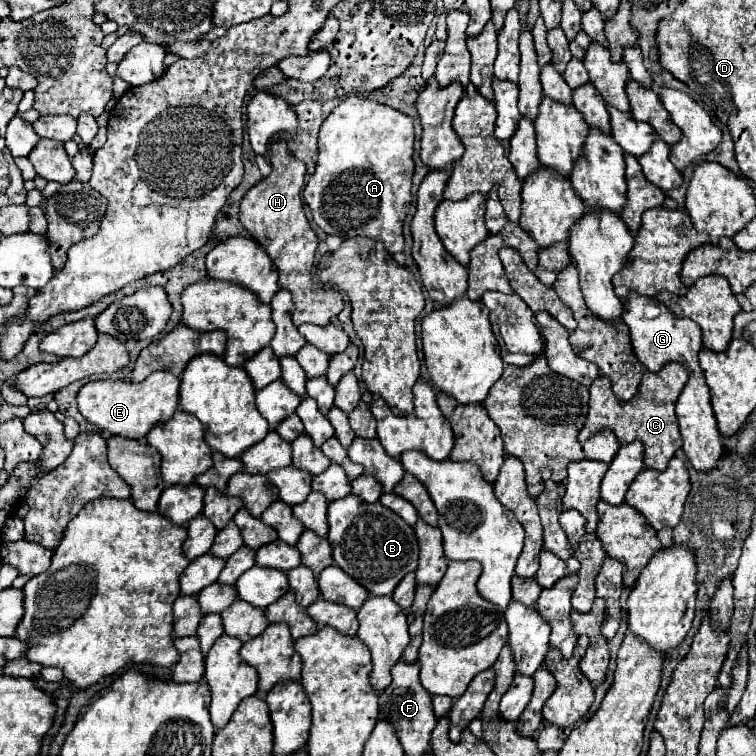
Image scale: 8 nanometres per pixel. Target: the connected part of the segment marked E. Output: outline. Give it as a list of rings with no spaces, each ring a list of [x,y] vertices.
[[[156,371],[140,383],[110,381],[110,379],[88,381],[78,391],[78,409],[90,423],[94,423],[104,433],[130,439],[144,439],[152,427],[168,421],[176,413],[178,387],[180,379],[166,371]]]

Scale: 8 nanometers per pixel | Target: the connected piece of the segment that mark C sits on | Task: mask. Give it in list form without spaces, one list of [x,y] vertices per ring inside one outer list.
[[[668,363],[658,373],[644,373],[638,395],[632,401],[622,403],[614,397],[610,381],[606,377],[598,377],[590,385],[590,411],[588,411],[582,431],[578,435],[580,441],[588,441],[594,433],[598,433],[602,429],[612,429],[620,443],[626,445],[632,441],[640,441],[644,445],[644,449],[646,449],[644,465],[648,469],[664,471],[668,461],[682,447],[674,405],[686,385],[686,381],[688,381],[688,371],[680,363]]]

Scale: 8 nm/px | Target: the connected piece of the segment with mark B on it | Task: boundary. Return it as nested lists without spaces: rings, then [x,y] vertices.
[[[356,495],[328,503],[328,541],[334,563],[372,595],[390,595],[404,575],[416,571],[418,543],[414,529],[380,503],[364,503]]]

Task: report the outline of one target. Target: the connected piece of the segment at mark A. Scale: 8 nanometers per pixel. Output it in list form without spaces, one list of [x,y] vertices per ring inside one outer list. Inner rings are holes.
[[[348,95],[322,123],[316,171],[304,189],[304,201],[320,231],[350,239],[356,235],[382,241],[388,253],[404,249],[402,225],[412,203],[414,125],[404,113]]]

